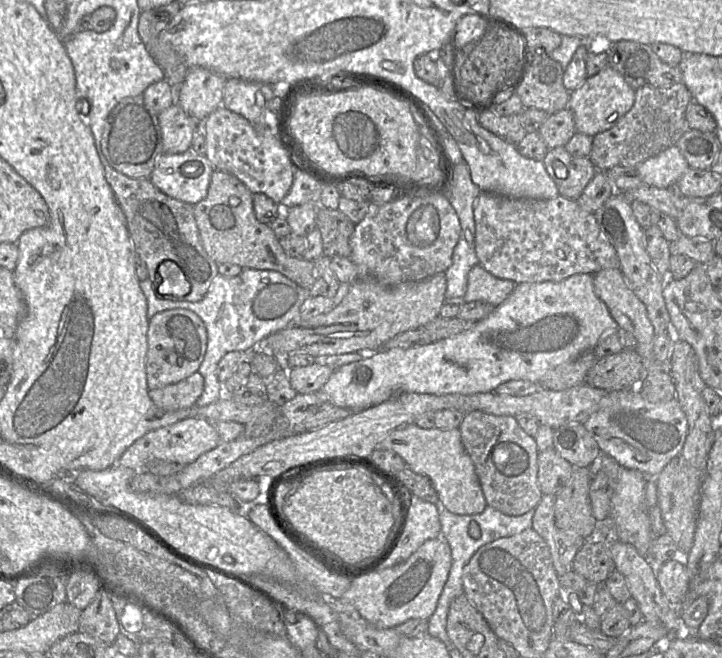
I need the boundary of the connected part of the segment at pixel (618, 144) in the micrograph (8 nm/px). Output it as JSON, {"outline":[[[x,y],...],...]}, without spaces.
{"outline":[[[683,83],[671,87],[643,86],[635,90],[635,101],[630,109],[612,128],[593,136],[592,149],[588,156],[597,170],[607,171],[615,166],[637,167],[645,160],[674,146],[689,129],[685,119],[688,104],[693,98]]]}

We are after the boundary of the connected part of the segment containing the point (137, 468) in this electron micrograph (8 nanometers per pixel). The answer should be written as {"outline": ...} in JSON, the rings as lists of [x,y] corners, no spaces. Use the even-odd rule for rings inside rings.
{"outline":[[[187,418],[180,420],[172,425],[147,432],[125,451],[125,453],[118,460],[118,464],[126,468],[131,468],[135,472],[147,471],[147,466],[154,460],[174,462],[182,466],[186,466],[195,462],[196,459],[198,459],[204,453],[217,447],[219,443],[220,438],[215,428],[215,424],[210,423],[204,418]]]}

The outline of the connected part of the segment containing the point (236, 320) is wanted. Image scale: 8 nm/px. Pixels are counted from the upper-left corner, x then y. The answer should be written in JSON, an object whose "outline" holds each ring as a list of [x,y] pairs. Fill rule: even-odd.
{"outline":[[[244,269],[235,277],[217,275],[205,297],[198,302],[172,301],[160,297],[155,284],[147,279],[140,281],[140,287],[147,299],[147,317],[166,310],[185,309],[194,312],[203,321],[208,344],[205,357],[198,373],[204,378],[204,389],[196,405],[212,404],[223,397],[224,389],[217,377],[219,361],[230,352],[250,352],[258,344],[275,332],[292,324],[300,317],[300,309],[310,295],[308,290],[275,271]]]}

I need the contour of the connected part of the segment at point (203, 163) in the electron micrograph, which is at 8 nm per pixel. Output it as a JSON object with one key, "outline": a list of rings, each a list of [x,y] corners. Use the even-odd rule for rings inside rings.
{"outline":[[[189,149],[179,154],[162,154],[149,179],[167,196],[194,206],[206,197],[213,171],[206,156]]]}

